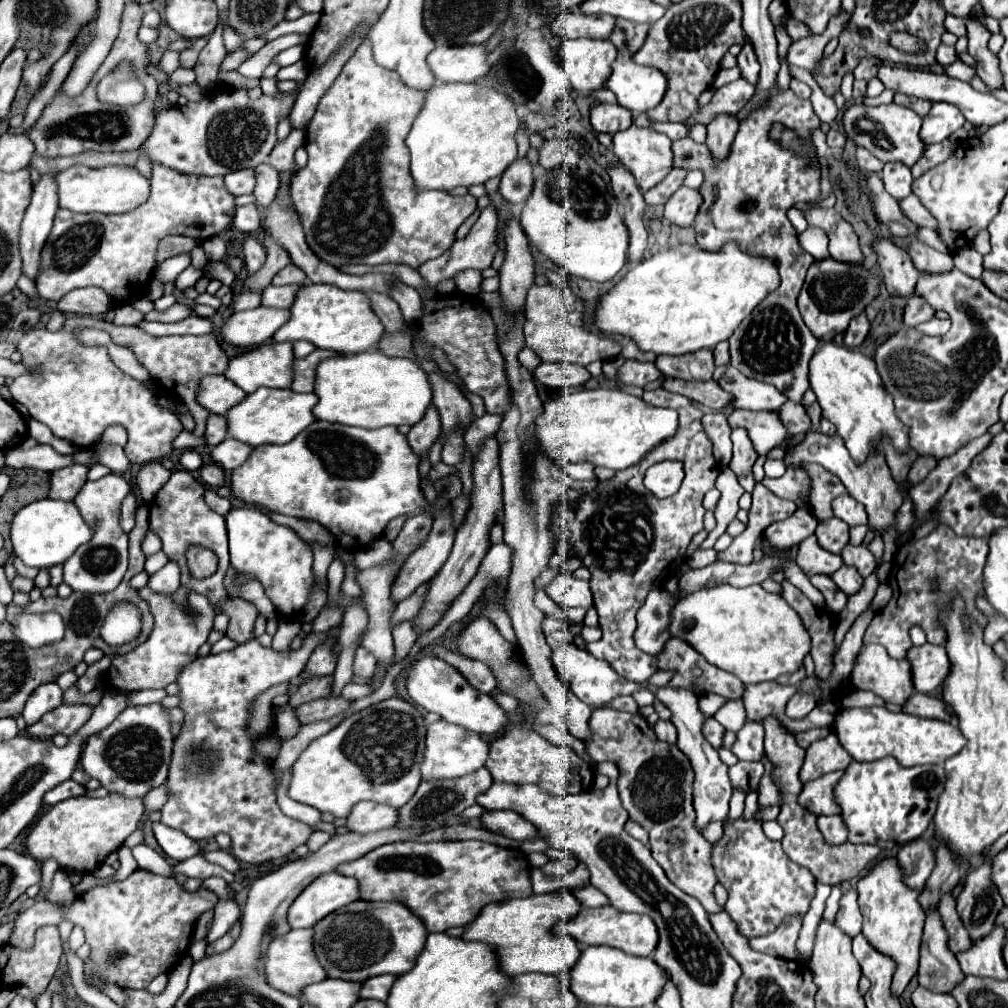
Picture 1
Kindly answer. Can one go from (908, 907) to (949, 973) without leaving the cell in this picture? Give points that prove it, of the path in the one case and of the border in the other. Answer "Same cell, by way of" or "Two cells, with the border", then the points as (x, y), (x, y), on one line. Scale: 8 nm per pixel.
Two cells, with the border (916, 976), (916, 973), (918, 972), (920, 947), (922, 942), (926, 911)

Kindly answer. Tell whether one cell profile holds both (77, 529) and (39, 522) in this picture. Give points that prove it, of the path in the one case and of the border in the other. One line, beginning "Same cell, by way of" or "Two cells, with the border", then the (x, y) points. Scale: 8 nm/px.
Same cell, by way of (57, 531)

